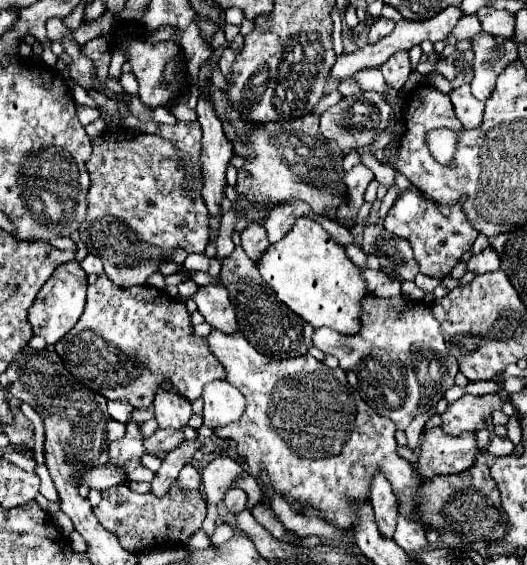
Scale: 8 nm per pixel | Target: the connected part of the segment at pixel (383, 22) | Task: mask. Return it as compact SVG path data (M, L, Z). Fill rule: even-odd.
M377 18L373 24L371 24L371 30L369 30L369 42L375 44L379 42L383 36L391 34L391 30L395 28L395 22L393 20L387 20L387 18Z

